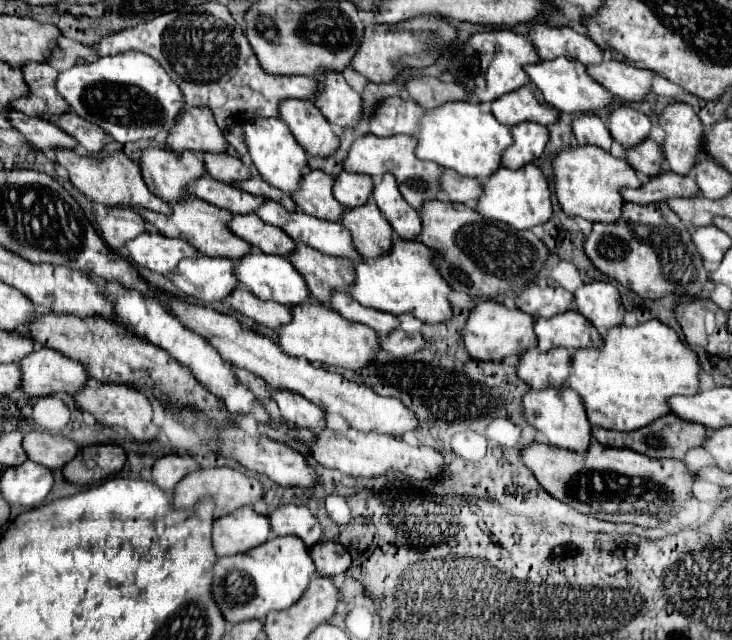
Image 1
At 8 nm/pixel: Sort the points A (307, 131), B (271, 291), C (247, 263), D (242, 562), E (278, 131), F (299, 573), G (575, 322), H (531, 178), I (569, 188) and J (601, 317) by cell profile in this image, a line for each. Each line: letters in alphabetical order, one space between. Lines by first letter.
A
B C
D F
E
G
H
I
J

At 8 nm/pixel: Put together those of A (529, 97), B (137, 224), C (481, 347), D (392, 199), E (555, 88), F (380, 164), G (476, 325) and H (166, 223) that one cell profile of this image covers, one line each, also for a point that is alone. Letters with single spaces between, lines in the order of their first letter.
A
B
C G
D
E
F
H

